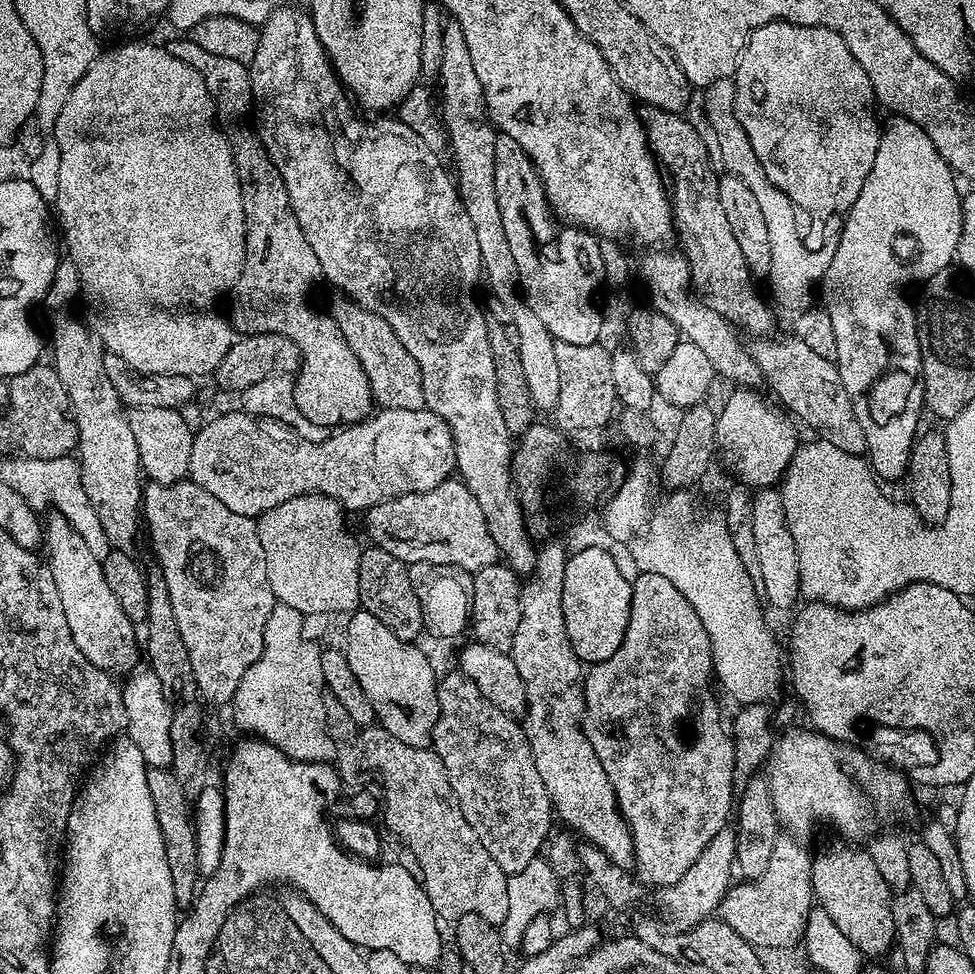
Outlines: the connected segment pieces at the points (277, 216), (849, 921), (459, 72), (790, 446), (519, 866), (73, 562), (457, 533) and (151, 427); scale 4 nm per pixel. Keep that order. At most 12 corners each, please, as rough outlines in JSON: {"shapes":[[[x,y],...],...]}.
{"shapes":[[[167,41],[202,74],[240,179],[246,258],[230,323],[292,340],[317,429],[374,411],[331,315],[318,254],[255,131],[249,65]],[[863,847],[813,855],[812,895],[861,957],[894,948],[892,896]],[[445,23],[439,111],[477,237],[488,310],[514,327],[528,394],[552,412],[555,340],[530,310],[494,190],[497,129],[465,35]],[[750,388],[716,417],[719,457],[756,490],[795,459],[789,422]],[[459,671],[430,747],[486,854],[526,870],[553,831],[523,727]],[[65,516],[42,552],[74,644],[92,665],[131,673],[135,623],[103,563]],[[459,478],[363,513],[405,564],[475,574],[497,563],[478,498]],[[127,409],[143,475],[188,476],[194,428],[183,411]]]}

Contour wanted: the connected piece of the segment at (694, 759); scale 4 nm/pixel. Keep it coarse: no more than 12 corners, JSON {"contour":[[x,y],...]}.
{"contour":[[632,580],[583,677],[639,875],[678,882],[734,812],[712,651]]}

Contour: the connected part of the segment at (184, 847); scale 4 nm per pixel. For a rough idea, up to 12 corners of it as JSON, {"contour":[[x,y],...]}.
{"contour":[[169,769],[146,786],[166,846],[177,909],[198,891],[190,804]]}

